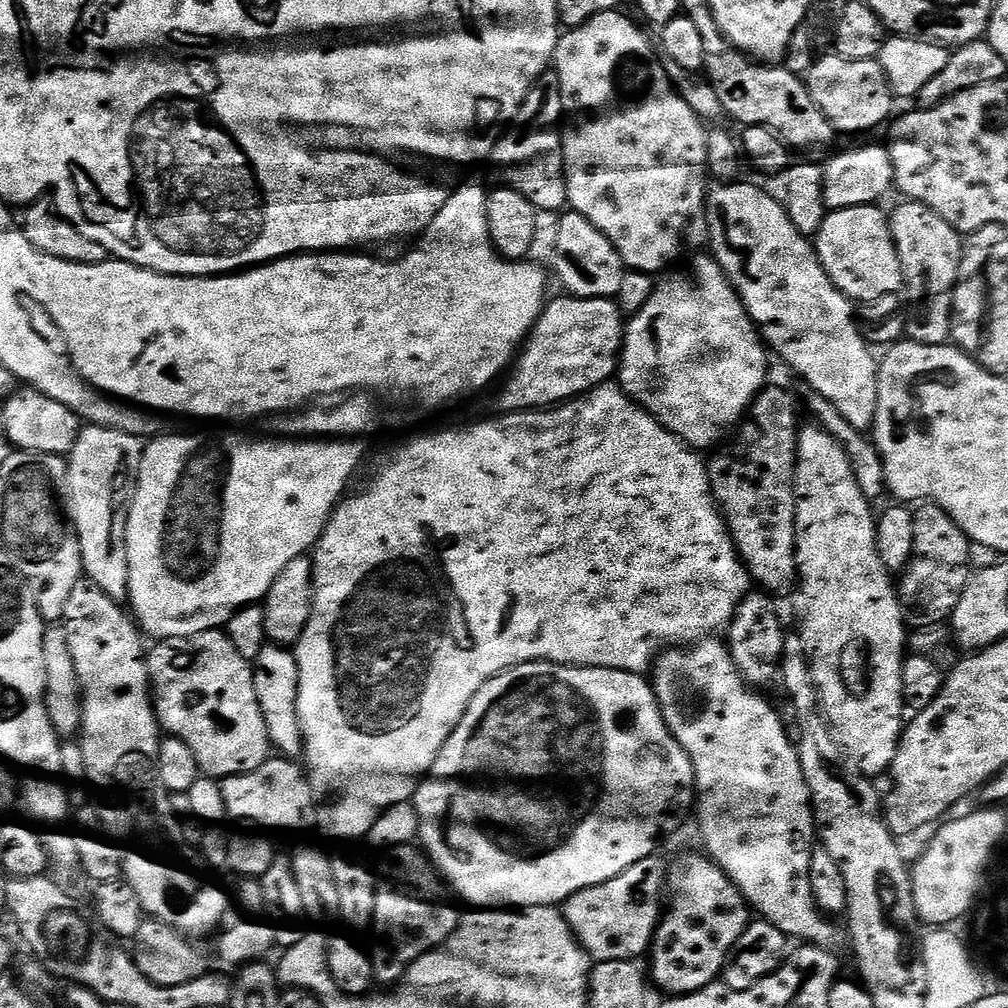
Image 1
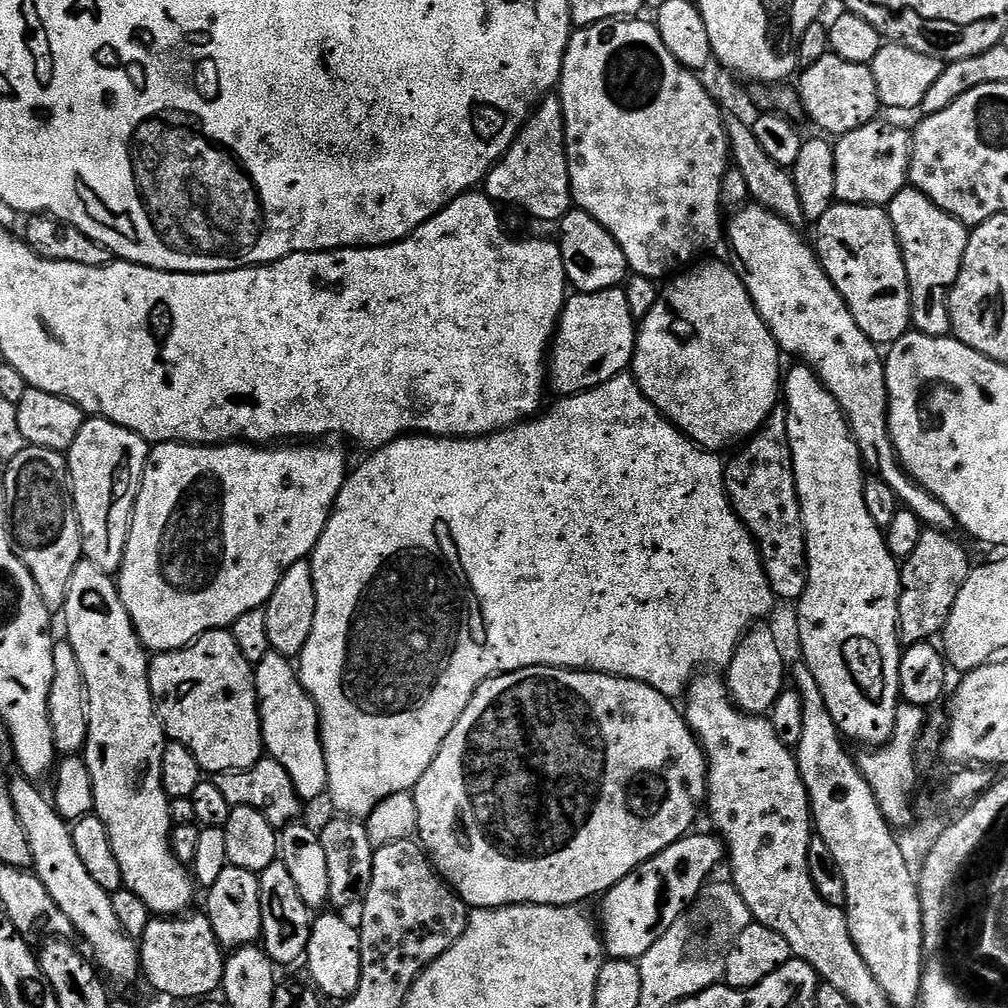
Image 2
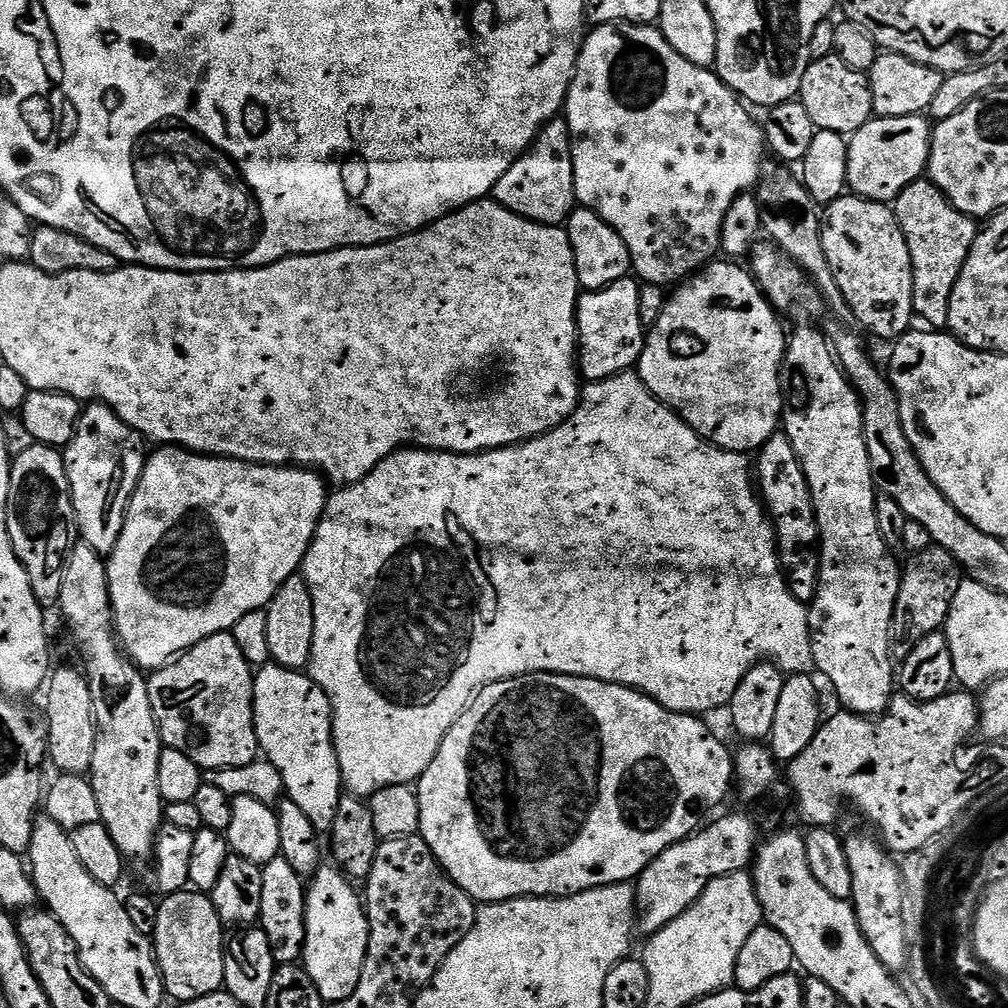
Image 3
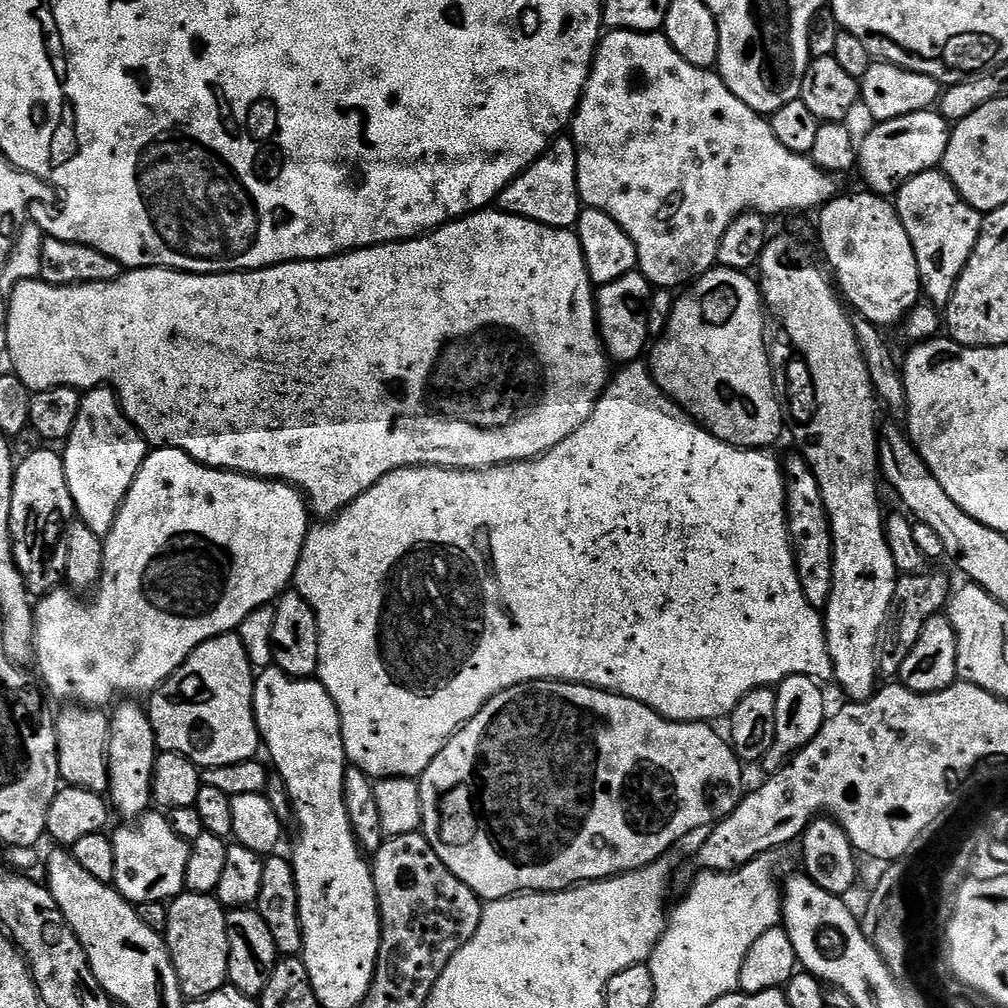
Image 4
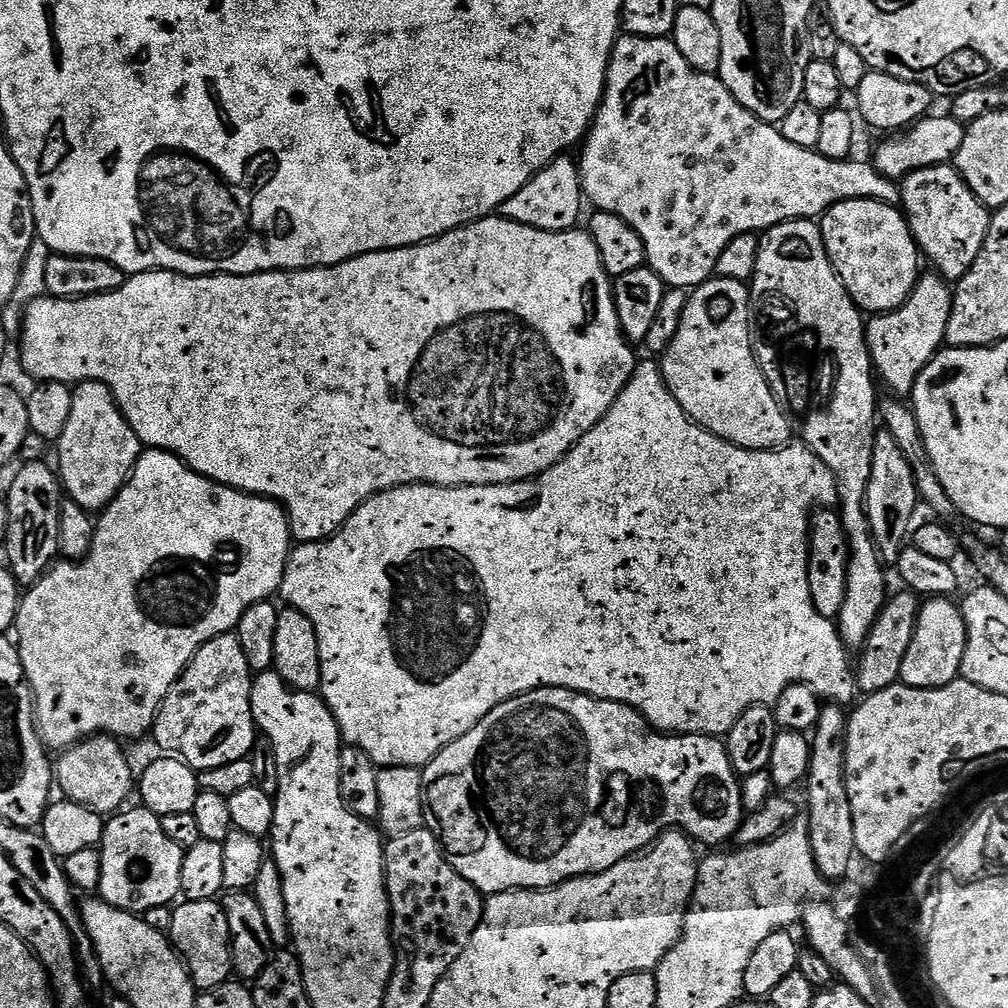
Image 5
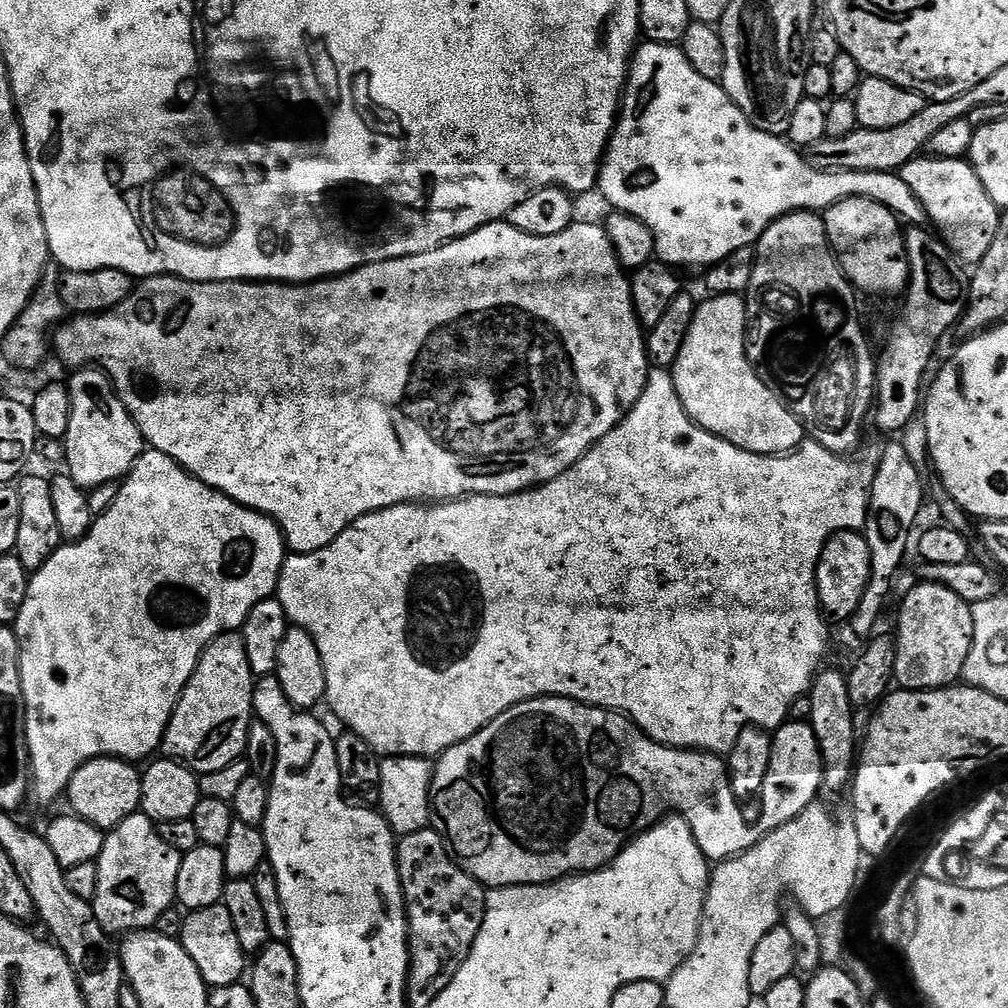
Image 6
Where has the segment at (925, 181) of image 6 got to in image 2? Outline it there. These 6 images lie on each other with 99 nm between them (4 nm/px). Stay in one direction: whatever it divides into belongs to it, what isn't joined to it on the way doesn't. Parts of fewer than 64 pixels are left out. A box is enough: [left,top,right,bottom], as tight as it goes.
[886,186,969,336]

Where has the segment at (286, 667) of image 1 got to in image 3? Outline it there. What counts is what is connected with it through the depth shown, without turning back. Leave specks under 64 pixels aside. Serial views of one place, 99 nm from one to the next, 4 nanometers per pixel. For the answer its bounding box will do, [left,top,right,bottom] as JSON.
[252,662,342,829]

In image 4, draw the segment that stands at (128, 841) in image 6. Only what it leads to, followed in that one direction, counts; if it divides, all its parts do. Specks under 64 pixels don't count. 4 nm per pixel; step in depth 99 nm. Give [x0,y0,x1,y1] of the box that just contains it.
[110,810,190,906]

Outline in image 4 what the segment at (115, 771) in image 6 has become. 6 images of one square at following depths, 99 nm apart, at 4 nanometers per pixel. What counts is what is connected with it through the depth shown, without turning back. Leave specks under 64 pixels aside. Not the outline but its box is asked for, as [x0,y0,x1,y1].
[56,706,112,794]

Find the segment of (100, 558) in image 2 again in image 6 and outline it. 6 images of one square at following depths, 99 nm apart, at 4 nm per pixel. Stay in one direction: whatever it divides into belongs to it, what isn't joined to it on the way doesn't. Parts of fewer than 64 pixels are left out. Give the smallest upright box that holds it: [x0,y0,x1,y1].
[64,366,146,490]

